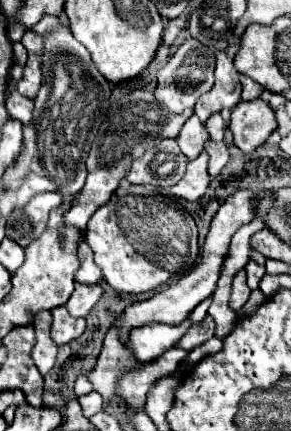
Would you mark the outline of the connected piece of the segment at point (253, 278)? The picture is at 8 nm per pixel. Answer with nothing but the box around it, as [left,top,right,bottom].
[245,261,265,289]

